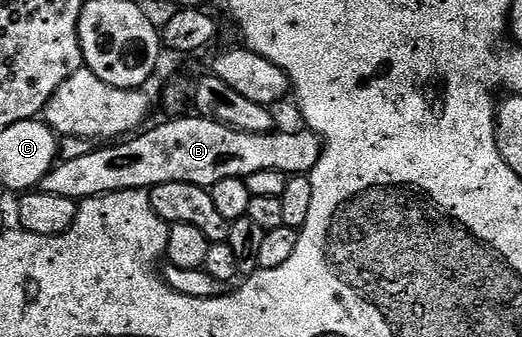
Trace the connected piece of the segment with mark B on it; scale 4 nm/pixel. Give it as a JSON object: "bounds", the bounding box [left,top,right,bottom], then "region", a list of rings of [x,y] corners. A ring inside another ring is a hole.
{"bounds":[40,114,323,202],"region":[[[196,114],[181,116],[178,120],[169,120],[166,124],[148,128],[138,131],[132,138],[125,138],[108,146],[97,146],[83,158],[61,160],[47,174],[40,191],[80,202],[89,200],[92,196],[110,196],[113,192],[140,192],[155,186],[163,186],[163,182],[191,182],[191,186],[210,189],[215,186],[215,182],[223,182],[223,178],[244,178],[251,174],[259,174],[259,170],[308,174],[319,162],[323,149],[321,137],[308,130],[300,130],[301,132],[274,130],[263,134],[251,134],[220,124],[218,120],[204,120]]]}

